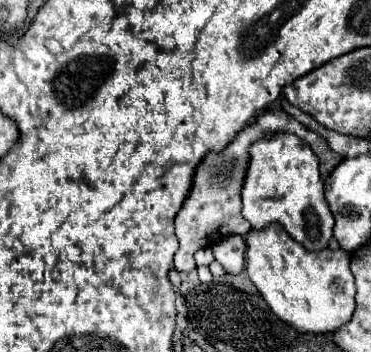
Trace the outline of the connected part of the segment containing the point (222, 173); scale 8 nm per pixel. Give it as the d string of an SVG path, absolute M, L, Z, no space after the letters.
M283 110L261 114L257 118L257 122L253 126L243 128L223 152L207 154L207 158L197 166L189 200L185 200L181 212L175 218L175 234L179 238L179 250L175 252L175 270L177 272L191 272L195 268L193 254L199 248L211 246L217 240L221 240L225 236L231 236L231 234L245 236L251 230L251 224L241 214L241 184L243 184L245 168L247 168L247 162L249 162L249 152L247 150L255 140L271 138L275 132L279 132L283 128L287 128L287 132L297 134L301 140L305 140L313 148L313 152L319 156L323 178L327 178L333 172L333 168L343 160L339 154L329 150L329 146L325 144L325 140L319 134L311 132L309 128L299 124L297 120L289 118Z

